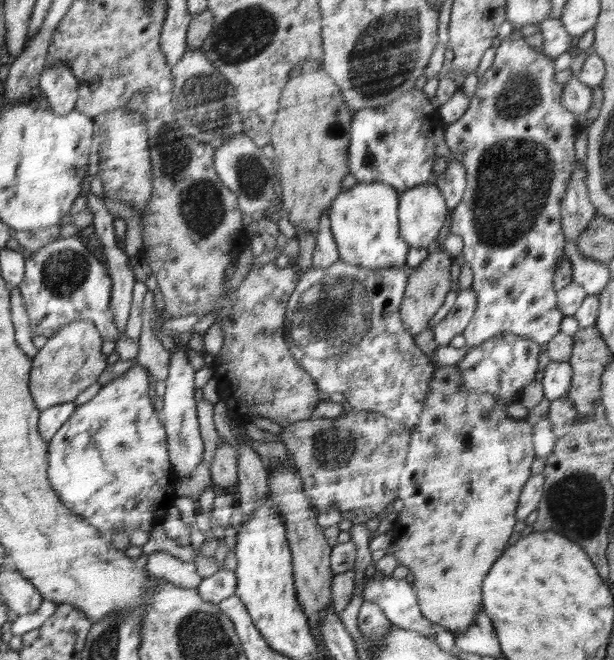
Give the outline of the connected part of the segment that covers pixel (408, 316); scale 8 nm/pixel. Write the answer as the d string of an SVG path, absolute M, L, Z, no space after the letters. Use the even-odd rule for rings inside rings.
M435 250L426 256L426 260L418 268L411 269L400 306L400 318L406 332L410 332L413 337L429 329L432 316L438 312L438 308L442 306L446 295L450 292L452 258L444 250Z

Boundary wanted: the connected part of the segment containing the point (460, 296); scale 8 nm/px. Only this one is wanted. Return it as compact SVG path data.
M472 287L457 291L453 310L432 328L434 340L439 345L448 345L454 336L463 334L472 318L476 302L476 291Z

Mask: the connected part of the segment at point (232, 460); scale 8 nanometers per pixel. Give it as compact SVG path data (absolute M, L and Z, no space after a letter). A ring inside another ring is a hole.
M224 440L216 449L214 464L209 469L212 482L214 486L235 494L238 486L238 454L234 447Z

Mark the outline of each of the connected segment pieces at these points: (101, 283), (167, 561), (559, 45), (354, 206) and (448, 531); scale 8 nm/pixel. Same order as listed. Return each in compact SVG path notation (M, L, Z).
M77 235L69 238L59 237L53 242L46 244L34 255L26 257L25 273L22 282L19 284L22 302L30 319L30 328L33 335L54 336L60 328L74 320L88 320L93 322L103 342L118 340L118 327L114 325L114 311L110 309L110 290L112 290L112 279L108 267L102 264L93 253L93 249L87 246L85 240Z
M153 552L147 556L146 569L148 574L153 577L160 577L166 579L168 582L178 585L181 588L192 588L197 589L202 578L200 575L197 575L196 566L194 562L183 561L168 552Z
M544 18L538 23L540 34L544 39L544 44L540 53L546 56L546 59L553 61L571 49L571 35L565 31L564 25L559 19Z
M358 183L334 198L329 208L332 231L339 258L362 268L402 268L406 265L409 244L399 232L398 192L384 183Z
M432 361L435 367L432 373L432 381L428 388L428 393L420 411L419 420L411 430L409 450L405 461L405 468L402 470L398 487L398 498L404 503L403 509L399 512L394 527L391 529L392 541L391 546L393 555L396 557L400 566L406 566L409 570L409 576L412 586L417 592L417 600L421 613L432 622L439 624L455 635L462 634L470 628L482 606L482 583L490 567L496 562L496 559L505 551L506 544L516 525L515 512L519 504L519 496L522 492L526 481L532 476L531 467L536 458L533 443L533 426L528 424L525 419L515 420L509 418L506 402L499 402L492 393L474 393L465 392L465 386L460 380L460 373L456 365L439 366Z

